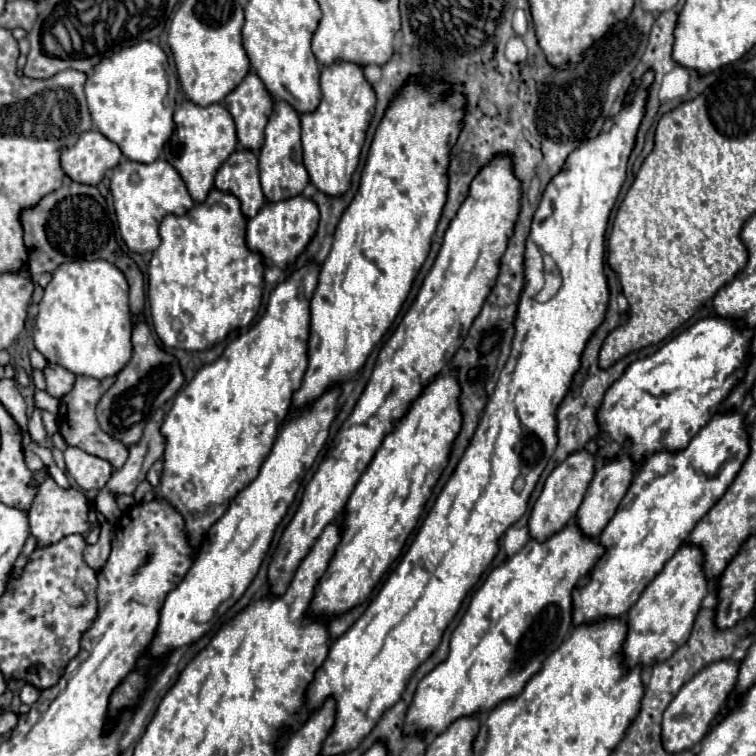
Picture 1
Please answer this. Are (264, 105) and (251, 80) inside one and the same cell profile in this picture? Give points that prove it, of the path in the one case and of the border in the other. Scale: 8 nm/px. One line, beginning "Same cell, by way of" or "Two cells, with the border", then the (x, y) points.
Same cell, by way of (260, 92)

